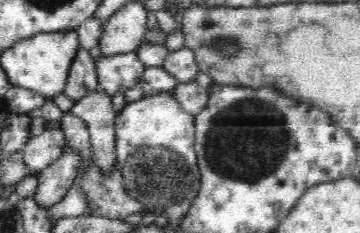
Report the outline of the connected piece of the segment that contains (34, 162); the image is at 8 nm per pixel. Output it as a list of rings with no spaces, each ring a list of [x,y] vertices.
[[[46,120],[45,130],[41,134],[30,137],[23,149],[24,163],[30,174],[39,174],[50,163],[53,163],[63,153],[67,144],[65,134],[59,121]]]

